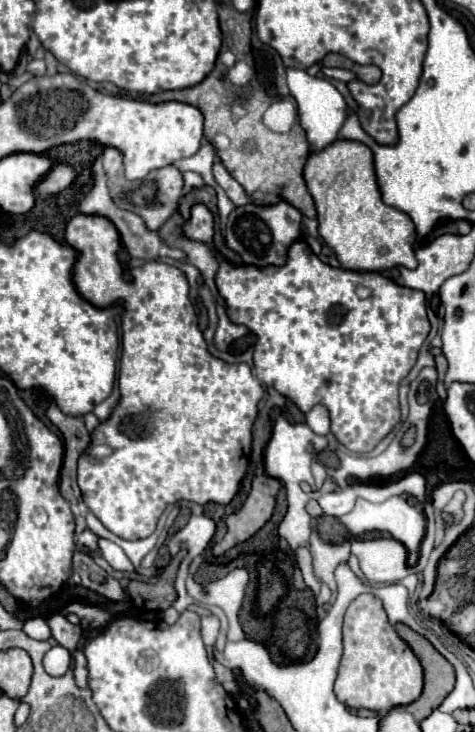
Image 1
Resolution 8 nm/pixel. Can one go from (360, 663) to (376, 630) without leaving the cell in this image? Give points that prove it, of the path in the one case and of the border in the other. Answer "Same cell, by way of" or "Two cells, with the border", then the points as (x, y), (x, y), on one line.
Same cell, by way of (362, 647)

